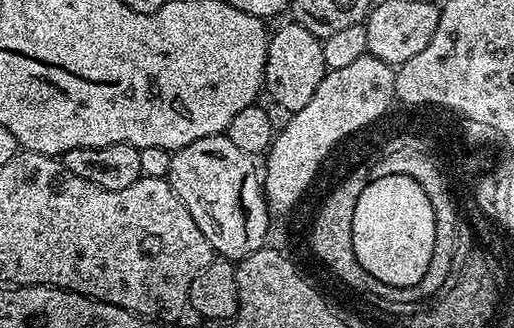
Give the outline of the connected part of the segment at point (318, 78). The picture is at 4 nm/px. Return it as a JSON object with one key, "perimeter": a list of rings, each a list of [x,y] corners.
{"perimeter":[[[287,22],[270,32],[264,85],[270,100],[280,102],[291,113],[304,110],[304,106],[308,106],[312,99],[312,94],[316,94],[316,86],[320,86],[327,71],[322,40],[312,34],[312,30],[304,30],[304,26]]]}

